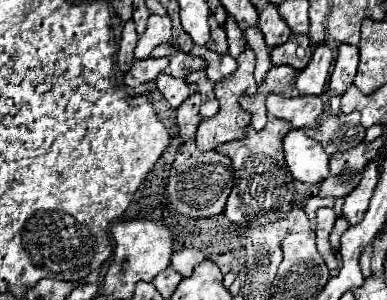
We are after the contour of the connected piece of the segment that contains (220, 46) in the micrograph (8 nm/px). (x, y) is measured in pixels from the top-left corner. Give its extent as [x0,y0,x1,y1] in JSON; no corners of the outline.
[207,16,227,54]

